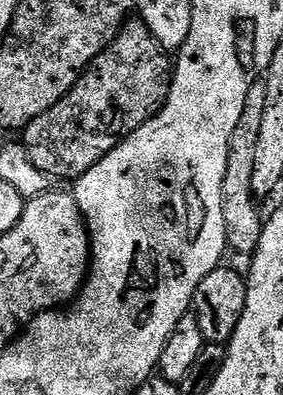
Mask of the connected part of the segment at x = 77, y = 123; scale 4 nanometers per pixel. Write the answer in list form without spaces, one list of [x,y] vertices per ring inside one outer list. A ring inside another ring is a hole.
[[[139,17],[129,18],[128,22],[118,33],[118,37],[114,37],[114,41],[110,44],[100,56],[88,66],[87,71],[80,76],[80,80],[70,89],[70,93],[66,93],[66,97],[62,97],[62,101],[58,101],[50,109],[46,109],[46,113],[42,113],[42,117],[38,117],[29,127],[24,128],[22,132],[22,144],[28,151],[30,161],[42,171],[42,173],[51,176],[53,180],[69,179],[75,181],[80,176],[85,175],[94,165],[98,165],[98,161],[102,161],[102,157],[106,157],[118,146],[126,137],[130,137],[138,128],[146,121],[150,121],[157,113],[164,108],[164,103],[168,99],[168,94],[172,88],[172,73],[174,70],[173,60],[170,58],[169,52],[160,46],[160,42],[154,37],[154,33],[150,33],[150,29],[144,24],[143,19]]]

